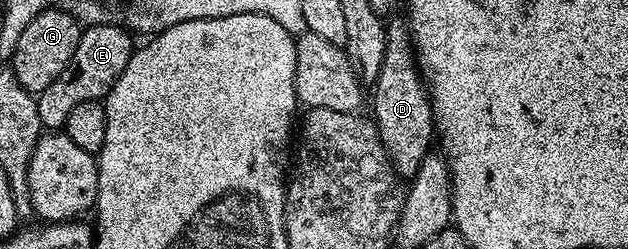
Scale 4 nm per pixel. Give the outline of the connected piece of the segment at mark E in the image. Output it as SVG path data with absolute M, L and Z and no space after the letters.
M107 24L86 26L82 30L80 41L77 43L73 57L69 59L68 66L57 75L57 79L54 79L49 87L38 93L36 107L44 130L62 130L66 126L69 111L73 111L77 103L106 98L113 83L117 83L121 71L125 71L133 52L131 37L122 24L121 26Z

